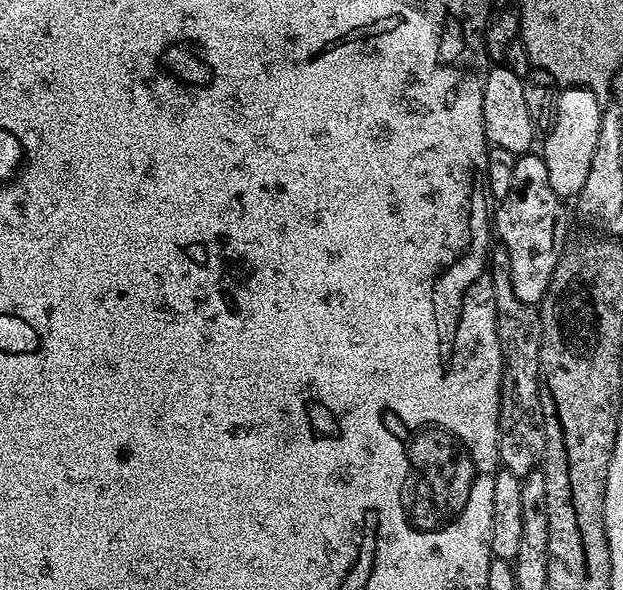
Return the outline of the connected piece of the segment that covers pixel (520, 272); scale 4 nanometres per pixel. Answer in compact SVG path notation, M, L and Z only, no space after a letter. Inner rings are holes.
M524 154L515 161L513 166L513 186L509 186L509 194L505 194L503 200L498 201L497 207L493 212L493 228L497 233L498 243L509 254L509 270L511 271L511 281L513 282L513 294L517 294L517 298L521 298L521 302L526 304L540 305L545 298L545 290L549 290L549 280L553 278L553 270L557 270L557 262L561 258L563 249L567 247L569 243L569 237L567 237L567 208L565 205L564 197L559 196L553 190L553 186L549 186L549 169L546 168L542 155L539 154Z

